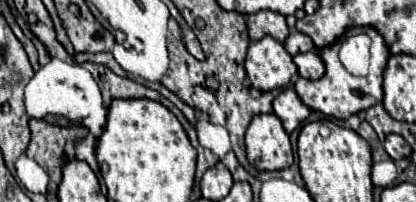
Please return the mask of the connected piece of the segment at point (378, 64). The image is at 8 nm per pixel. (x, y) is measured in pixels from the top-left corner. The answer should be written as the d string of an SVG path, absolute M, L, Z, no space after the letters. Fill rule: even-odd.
M373 29L373 63L371 63L371 69L369 69L369 75L367 77L355 77L351 75L339 61L337 57L337 51L339 51L339 45L333 43L333 45L327 45L319 51L323 63L325 63L325 75L317 81L311 81L311 79L297 79L293 89L297 91L297 95L301 97L301 101L313 109L313 111L319 111L319 113L325 113L333 119L349 119L351 115L359 113L359 111L365 111L369 107L375 107L377 103L383 101L383 71L387 67L387 59L389 59L389 47L385 45L383 37Z

